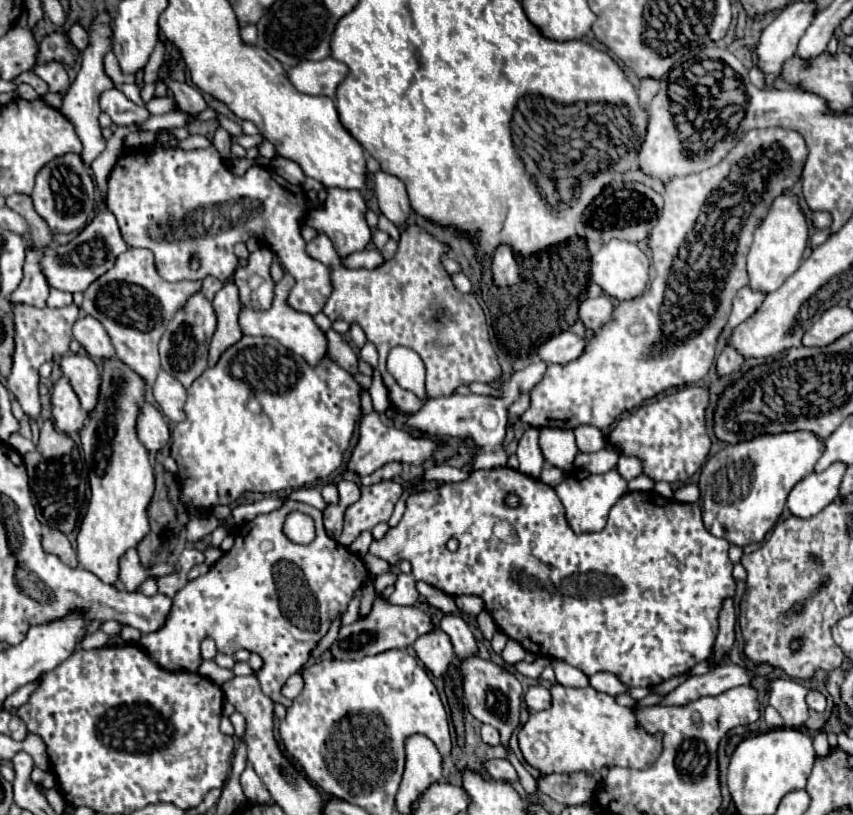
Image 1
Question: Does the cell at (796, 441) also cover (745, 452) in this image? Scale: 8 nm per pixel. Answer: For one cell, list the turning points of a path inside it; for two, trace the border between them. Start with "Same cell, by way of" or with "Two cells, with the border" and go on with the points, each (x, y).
Same cell, by way of (744, 451)

